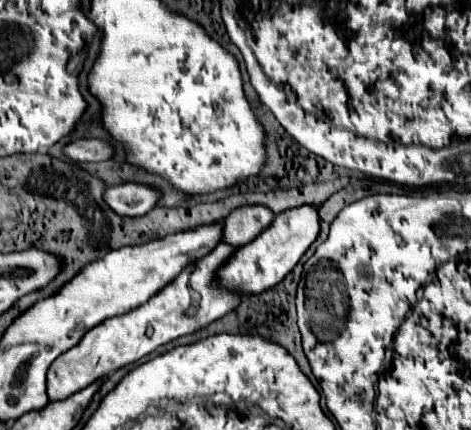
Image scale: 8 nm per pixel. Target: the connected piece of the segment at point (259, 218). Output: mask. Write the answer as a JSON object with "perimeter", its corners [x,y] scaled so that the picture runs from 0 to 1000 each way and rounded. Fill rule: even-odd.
{"perimeter":[[[512,479],[473,512],[469,563],[512,577],[546,553],[546,544],[554,544],[575,512],[580,493],[571,493],[563,479]]]}

